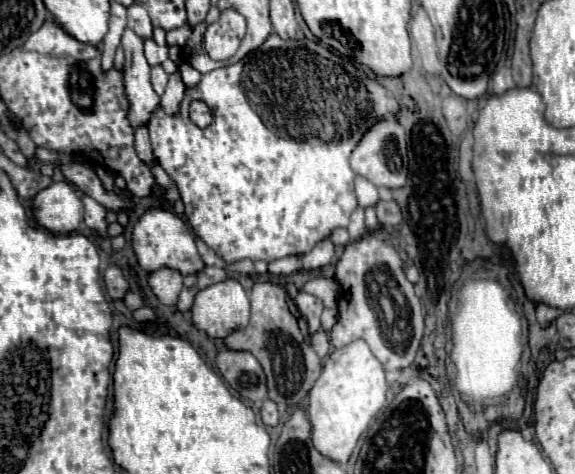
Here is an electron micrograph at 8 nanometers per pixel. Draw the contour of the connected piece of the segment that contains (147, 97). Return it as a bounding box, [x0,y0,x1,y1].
[122,29,160,127]

